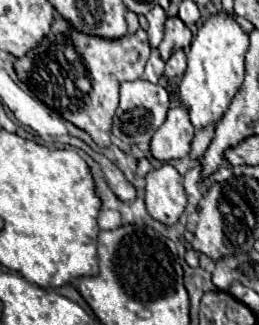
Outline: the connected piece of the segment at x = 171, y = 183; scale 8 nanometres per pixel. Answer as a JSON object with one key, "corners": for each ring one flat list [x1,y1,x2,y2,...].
{"corners":[[168,163,146,175,146,209,164,225,174,225,186,209,186,191,178,179,182,177]]}

